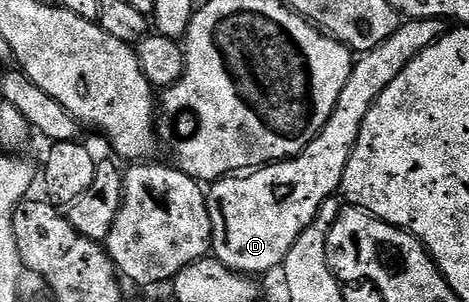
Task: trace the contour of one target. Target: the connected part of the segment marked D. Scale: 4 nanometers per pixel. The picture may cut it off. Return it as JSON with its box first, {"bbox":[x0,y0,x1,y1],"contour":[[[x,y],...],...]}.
{"bbox":[206,18,449,276],"contour":[[[412,18],[404,23],[404,26],[403,23],[396,25],[395,31],[381,40],[377,48],[364,50],[354,59],[349,80],[345,80],[345,88],[341,88],[341,96],[337,96],[337,104],[329,120],[300,154],[210,183],[206,191],[211,225],[210,253],[218,262],[244,276],[260,276],[259,274],[267,274],[270,270],[278,271],[282,267],[297,236],[301,236],[301,232],[305,232],[307,225],[317,216],[319,205],[342,187],[345,164],[349,164],[349,156],[357,144],[361,124],[365,116],[369,116],[369,108],[373,108],[377,96],[381,96],[381,92],[385,92],[385,88],[389,88],[389,84],[397,80],[397,76],[401,76],[403,69],[417,56],[421,56],[421,52],[425,52],[425,48],[432,46],[449,30],[448,23],[441,18]]]}

